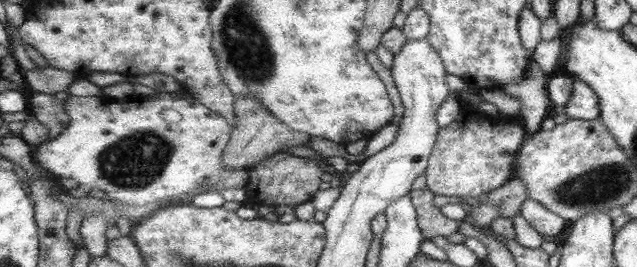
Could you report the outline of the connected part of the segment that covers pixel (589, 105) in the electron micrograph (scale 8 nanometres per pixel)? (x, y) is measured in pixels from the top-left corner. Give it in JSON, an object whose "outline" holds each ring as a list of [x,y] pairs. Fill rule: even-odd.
{"outline":[[[574,79],[569,100],[563,105],[563,113],[568,120],[592,121],[599,117],[596,94],[579,79]]]}

